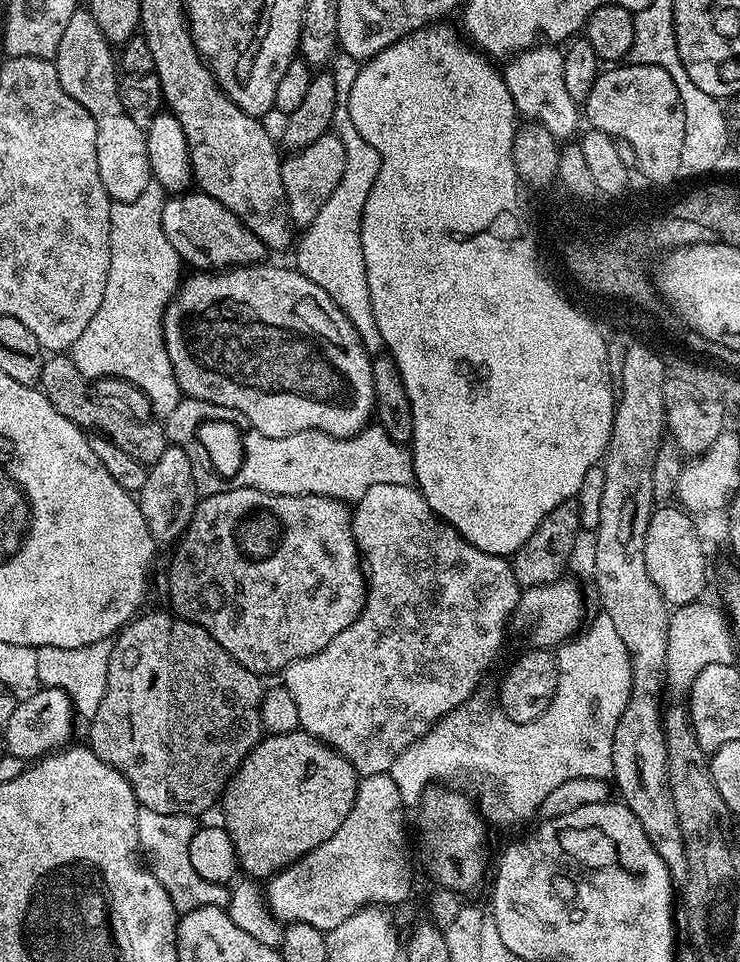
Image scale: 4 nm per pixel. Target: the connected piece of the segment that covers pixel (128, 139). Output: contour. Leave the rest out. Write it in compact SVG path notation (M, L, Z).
M77 10L70 17L62 42L58 42L54 63L62 90L66 90L78 106L86 106L86 110L90 110L90 118L94 118L94 126L98 130L98 174L102 174L102 186L106 186L108 197L117 204L134 202L134 198L138 198L152 180L145 129L130 122L130 114L122 110L118 60L113 45L102 34L91 11Z

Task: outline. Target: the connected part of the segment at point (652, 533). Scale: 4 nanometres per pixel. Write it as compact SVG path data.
M660 506L653 511L650 522L646 526L644 553L646 554L646 570L650 574L650 579L654 581L654 586L658 586L658 594L662 594L662 598L669 606L679 606L699 601L705 595L703 592L708 584L708 556L704 553L700 532L692 521L695 519L680 506L668 507L672 506Z

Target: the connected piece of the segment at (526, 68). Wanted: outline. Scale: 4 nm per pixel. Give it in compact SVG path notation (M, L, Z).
M544 42L517 52L510 62L505 63L508 65L503 65L502 68L506 90L510 90L510 98L514 98L517 113L525 121L546 126L546 130L550 130L550 134L560 142L575 137L576 127L582 124L582 112L578 102L570 98L570 93L566 91L563 61L563 51L551 43Z

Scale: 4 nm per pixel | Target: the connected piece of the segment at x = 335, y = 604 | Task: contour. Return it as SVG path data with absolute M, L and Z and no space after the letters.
M229 488L222 493L214 493L205 496L196 505L193 517L190 518L188 528L180 536L178 543L175 545L176 553L172 556L172 561L168 564L168 600L171 611L182 617L183 620L194 622L230 654L246 670L255 672L261 678L268 678L271 672L276 674L283 673L296 660L306 658L310 654L318 654L346 626L350 626L360 616L364 609L364 599L368 593L366 583L366 573L362 567L362 557L360 551L356 548L356 540L352 536L352 513L349 505L343 500L335 500L329 496L279 496L273 492L263 492L257 488Z

